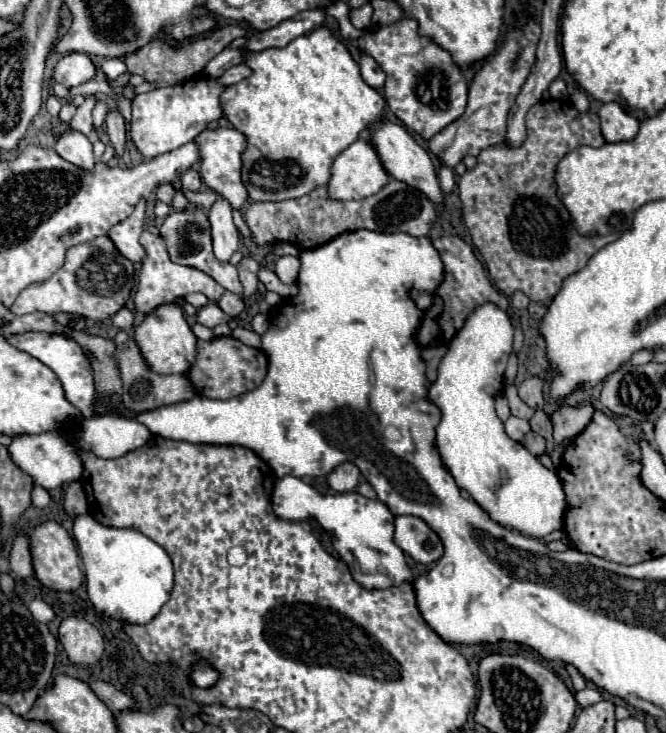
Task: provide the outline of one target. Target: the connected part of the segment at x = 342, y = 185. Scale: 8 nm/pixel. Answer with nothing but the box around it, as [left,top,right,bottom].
[327,135,389,201]

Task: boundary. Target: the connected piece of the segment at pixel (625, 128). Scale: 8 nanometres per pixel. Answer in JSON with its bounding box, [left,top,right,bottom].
[599,103,639,143]

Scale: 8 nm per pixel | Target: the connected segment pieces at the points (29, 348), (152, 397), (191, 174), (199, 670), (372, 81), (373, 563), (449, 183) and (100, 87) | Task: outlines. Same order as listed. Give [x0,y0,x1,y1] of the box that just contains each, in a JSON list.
[[7,331,121,417],[115,331,197,413],[181,169,203,191],[187,659,219,689],[361,55,385,91],[273,477,413,589],[439,165,455,193],[70,80,112,97]]

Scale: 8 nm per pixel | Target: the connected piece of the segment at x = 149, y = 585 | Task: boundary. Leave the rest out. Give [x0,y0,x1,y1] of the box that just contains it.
[73,515,173,623]

